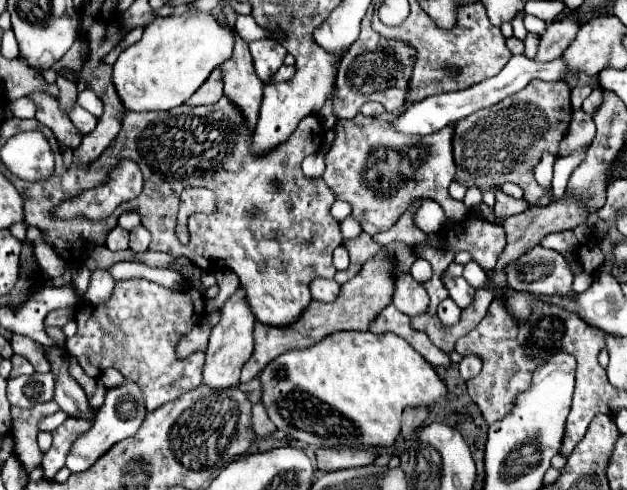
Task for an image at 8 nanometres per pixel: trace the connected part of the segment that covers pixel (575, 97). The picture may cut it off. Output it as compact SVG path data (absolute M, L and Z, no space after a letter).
M577 85L576 87L571 89L571 107L573 109L581 109L581 103L583 103L583 99L589 95L593 91L593 85L589 87L589 85Z

